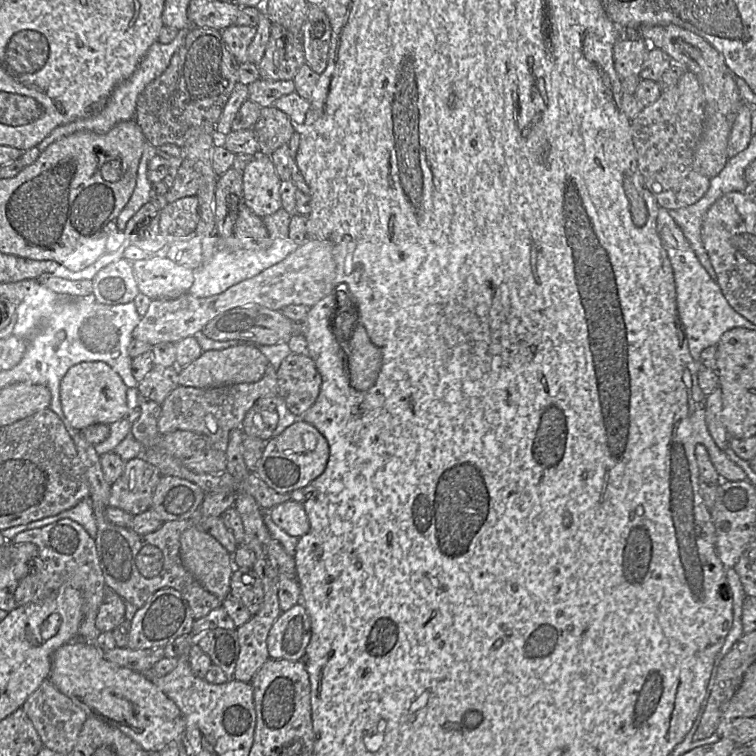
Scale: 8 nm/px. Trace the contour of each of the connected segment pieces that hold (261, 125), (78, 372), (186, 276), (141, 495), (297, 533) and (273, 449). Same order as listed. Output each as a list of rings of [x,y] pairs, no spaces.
[[[275,106],[262,107],[253,126],[259,144],[259,153],[266,156],[287,144],[295,132],[291,119]]]
[[[105,362],[78,363],[66,372],[60,382],[60,402],[65,418],[75,429],[88,425],[112,424],[128,413],[127,389],[121,377]]]
[[[149,255],[145,259],[135,260],[131,263],[139,291],[151,300],[177,298],[188,293],[194,282],[194,273],[191,268],[176,264],[167,257]]]
[[[142,458],[128,460],[123,473],[111,486],[108,506],[132,516],[149,510],[161,477],[158,469]]]
[[[293,500],[269,510],[273,522],[288,535],[300,538],[309,531],[309,519],[302,502]]]
[[[300,420],[287,427],[280,435],[270,438],[254,472],[270,488],[282,494],[304,489],[325,470],[329,459],[329,444],[311,424]]]

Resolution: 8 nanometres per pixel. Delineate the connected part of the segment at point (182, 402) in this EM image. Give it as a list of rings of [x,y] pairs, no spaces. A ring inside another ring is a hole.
[[[270,364],[263,377],[254,383],[229,384],[210,388],[177,386],[161,407],[158,421],[160,435],[184,430],[206,436],[216,449],[226,452],[230,435],[240,428],[248,411],[258,399],[277,394],[277,369]]]

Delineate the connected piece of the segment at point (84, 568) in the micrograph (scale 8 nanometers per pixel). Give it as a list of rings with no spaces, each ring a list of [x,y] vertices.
[[[60,519],[41,528],[20,532],[12,540],[8,541],[11,544],[32,543],[38,548],[38,555],[34,559],[34,566],[20,580],[15,590],[14,598],[18,606],[52,600],[57,596],[60,589],[74,588],[82,595],[82,620],[83,618],[96,619],[99,607],[105,598],[106,584],[100,567],[95,540],[81,525],[70,519]]]

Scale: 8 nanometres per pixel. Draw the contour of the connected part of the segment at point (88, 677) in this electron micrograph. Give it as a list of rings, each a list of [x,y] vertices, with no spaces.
[[[76,639],[58,648],[51,657],[50,682],[88,716],[94,716],[129,736],[145,751],[157,753],[170,743],[184,742],[186,723],[183,714],[146,675],[108,662],[93,642]]]

